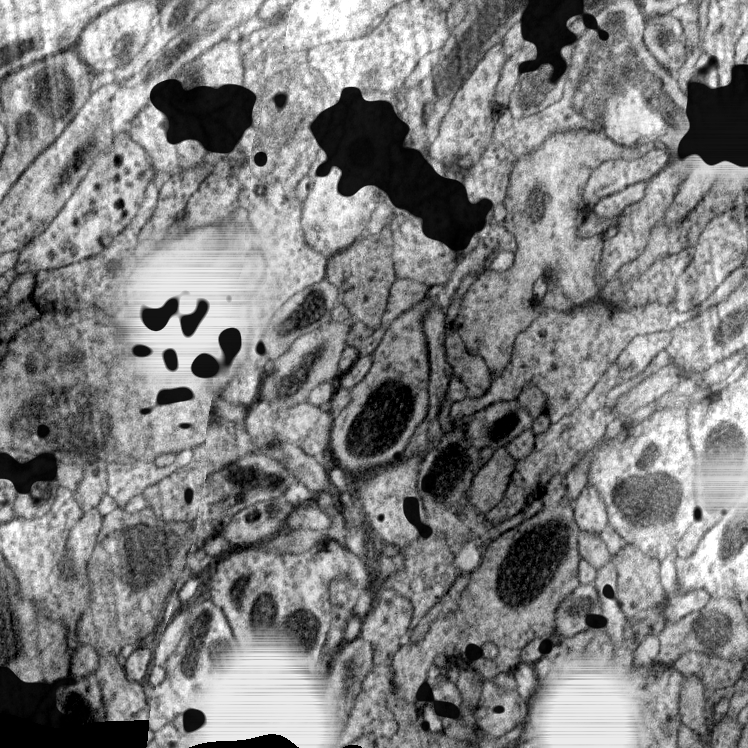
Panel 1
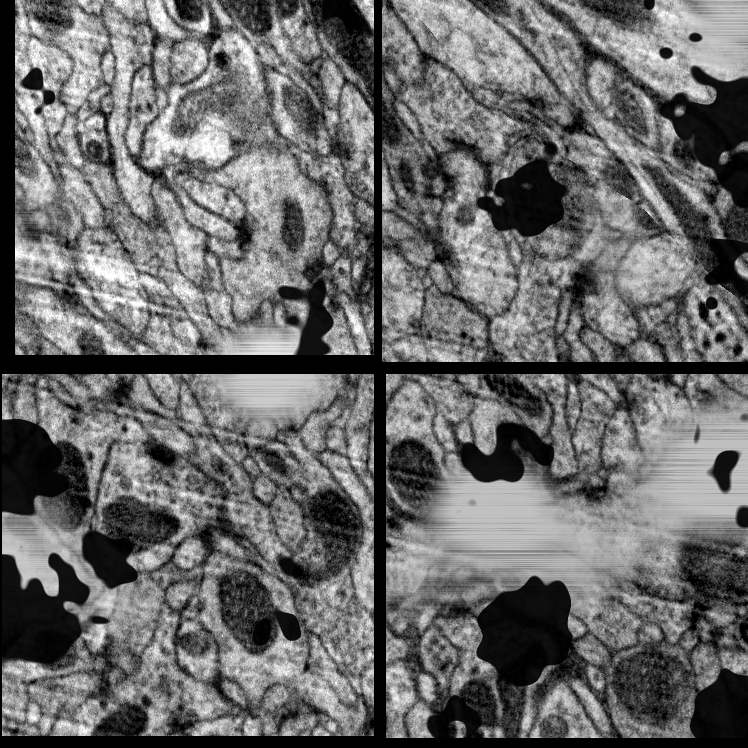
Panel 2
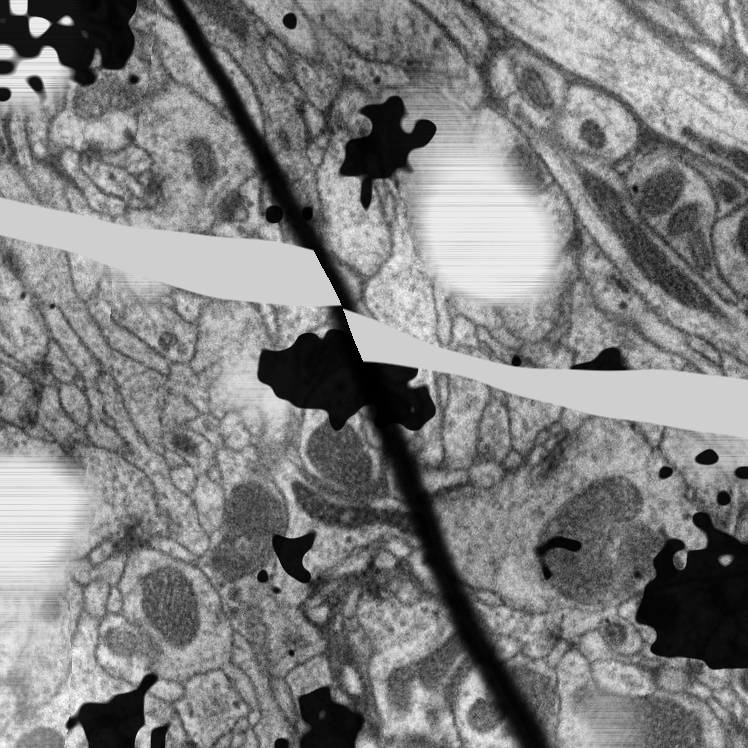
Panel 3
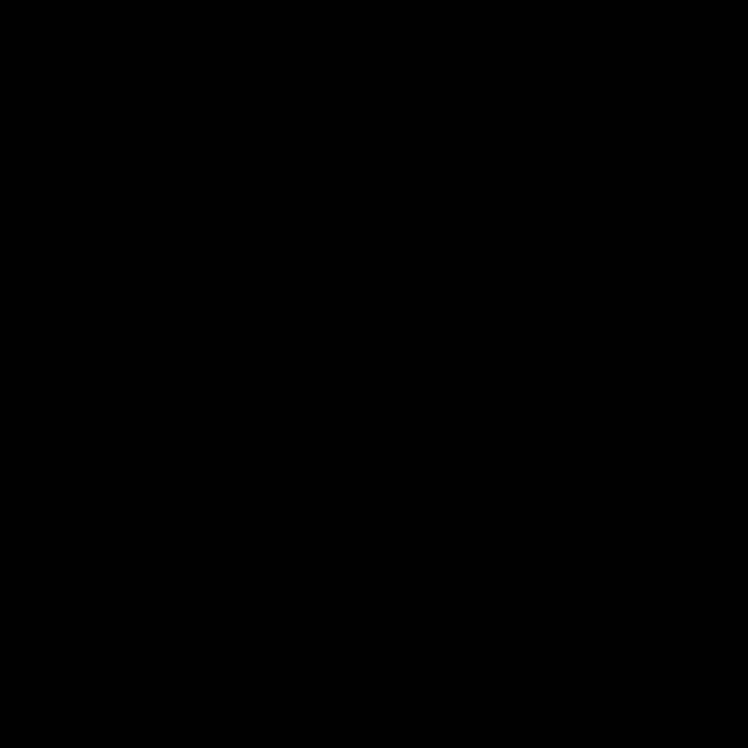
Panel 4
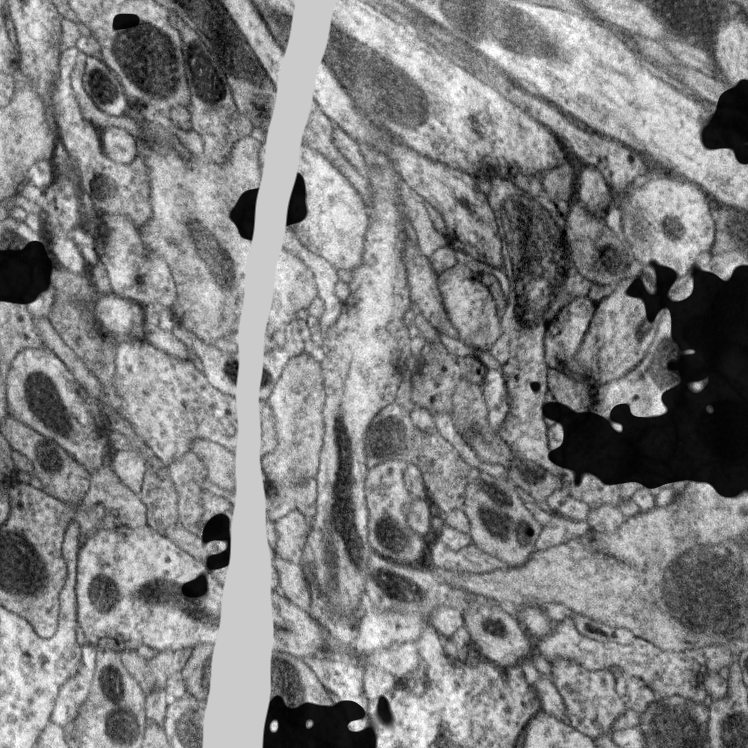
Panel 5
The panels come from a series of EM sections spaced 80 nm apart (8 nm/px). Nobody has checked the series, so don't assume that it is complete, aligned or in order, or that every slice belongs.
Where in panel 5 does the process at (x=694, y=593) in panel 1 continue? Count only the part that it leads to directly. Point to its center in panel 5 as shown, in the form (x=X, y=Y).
(x=74, y=694)

